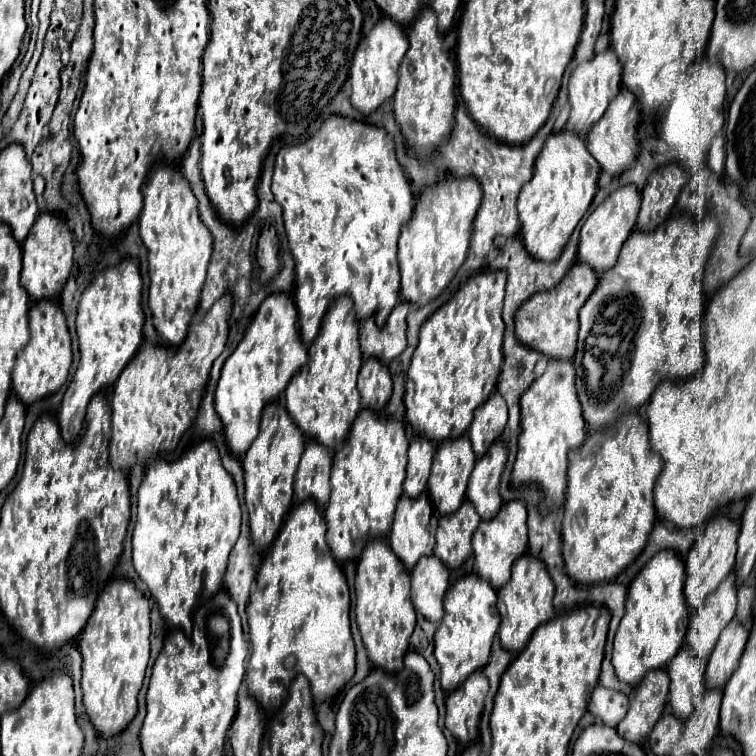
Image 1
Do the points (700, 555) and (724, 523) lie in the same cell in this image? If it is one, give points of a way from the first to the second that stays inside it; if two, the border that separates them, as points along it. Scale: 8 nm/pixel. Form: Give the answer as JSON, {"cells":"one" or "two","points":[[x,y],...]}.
{"cells":"one","points":[[702,551]]}

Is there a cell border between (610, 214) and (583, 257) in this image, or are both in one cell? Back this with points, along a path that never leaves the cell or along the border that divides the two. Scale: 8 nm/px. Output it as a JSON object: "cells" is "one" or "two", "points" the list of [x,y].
{"cells":"one","points":[[596,233]]}

